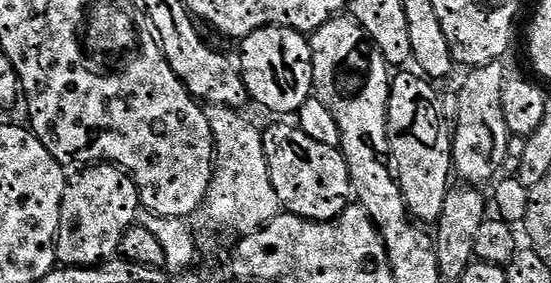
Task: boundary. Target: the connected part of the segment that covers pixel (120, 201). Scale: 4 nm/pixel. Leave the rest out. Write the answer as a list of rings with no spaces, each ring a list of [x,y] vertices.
[[[92,164],[82,171],[83,174],[79,179],[72,181],[67,188],[67,195],[63,201],[63,215],[61,216],[61,228],[59,229],[59,244],[57,247],[57,258],[63,266],[100,266],[103,262],[110,262],[120,253],[123,237],[127,235],[127,231],[136,225],[138,214],[141,214],[141,203],[139,200],[139,186],[135,183],[134,178],[125,170],[119,169],[117,166],[110,164]]]

